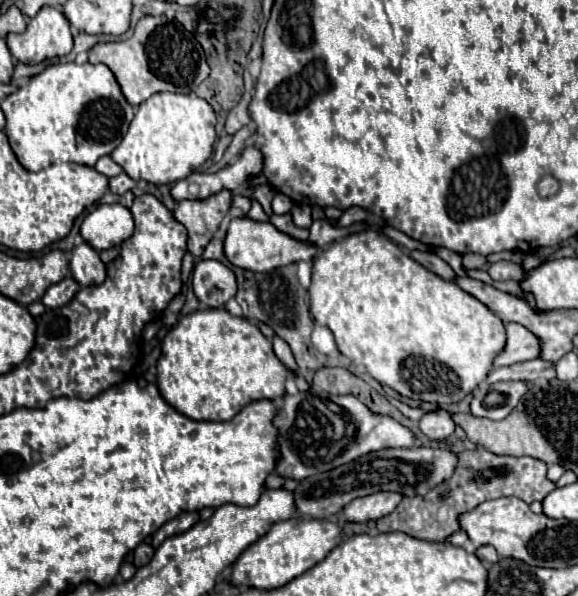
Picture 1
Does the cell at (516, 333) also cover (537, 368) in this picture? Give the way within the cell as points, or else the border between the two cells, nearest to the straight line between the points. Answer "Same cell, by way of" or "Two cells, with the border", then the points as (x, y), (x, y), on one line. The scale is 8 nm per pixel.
Two cells, with the border (493, 367), (509, 366), (510, 364), (517, 364), (518, 362), (525, 362), (540, 357)

